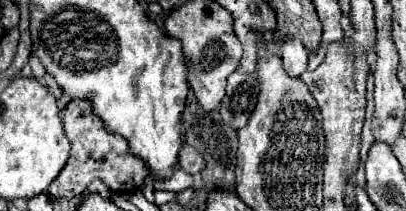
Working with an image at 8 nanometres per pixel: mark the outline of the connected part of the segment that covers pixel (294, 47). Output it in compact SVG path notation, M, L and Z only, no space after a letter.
M292 37L284 39L282 59L284 59L284 67L288 75L294 75L294 77L302 75L308 67L308 51L304 49L300 39L292 39Z

